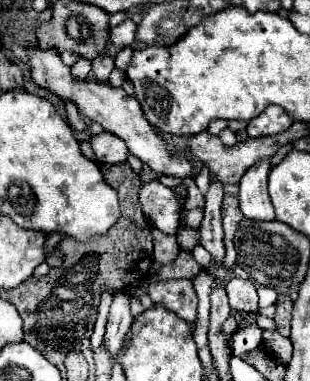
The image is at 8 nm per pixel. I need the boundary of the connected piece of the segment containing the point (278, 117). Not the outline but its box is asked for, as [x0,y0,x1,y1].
[247,106,293,138]

